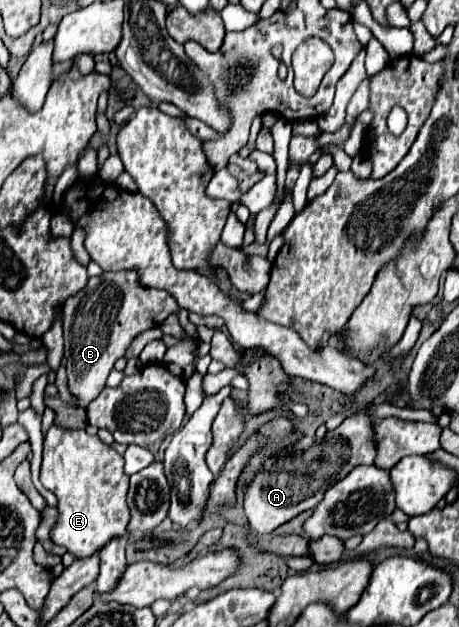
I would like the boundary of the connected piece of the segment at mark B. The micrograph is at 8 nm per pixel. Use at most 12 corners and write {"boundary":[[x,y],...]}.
{"boundary":[[136,270],[104,272],[64,304],[68,390],[102,392],[144,330],[178,316]]}

